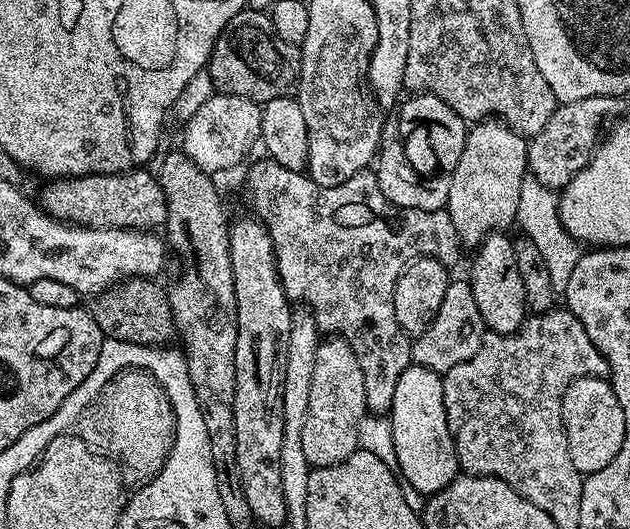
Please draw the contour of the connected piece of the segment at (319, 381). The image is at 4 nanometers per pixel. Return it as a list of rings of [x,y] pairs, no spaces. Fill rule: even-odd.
[[[336,336],[326,337],[315,352],[307,420],[303,423],[303,453],[307,455],[310,467],[339,464],[359,449],[359,420],[363,420],[367,413],[366,400],[363,368],[359,368],[359,360],[351,344]]]

